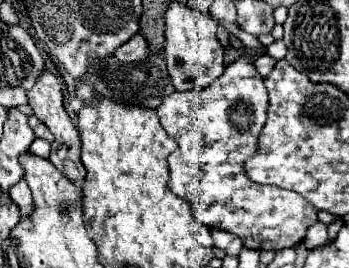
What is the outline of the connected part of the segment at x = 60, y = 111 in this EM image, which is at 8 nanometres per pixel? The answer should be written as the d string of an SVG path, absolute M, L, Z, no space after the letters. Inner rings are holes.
M41 71L33 89L27 91L29 107L35 111L35 115L49 127L49 131L55 135L55 141L51 143L51 155L49 161L71 181L81 181L85 177L85 167L81 163L81 137L77 127L71 123L65 107L63 107L63 93L61 93L61 81L49 71Z

